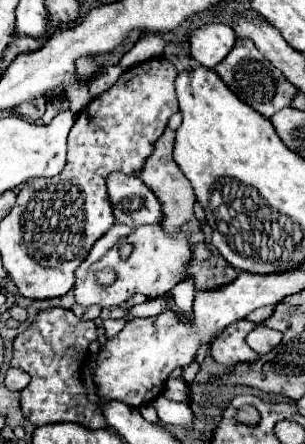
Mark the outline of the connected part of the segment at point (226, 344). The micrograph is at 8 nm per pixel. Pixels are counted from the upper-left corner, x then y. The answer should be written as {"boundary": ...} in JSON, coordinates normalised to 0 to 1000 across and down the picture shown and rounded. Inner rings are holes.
{"boundary":[[[784,721],[751,730],[692,775],[692,802],[738,824],[770,824],[777,815],[830,815],[843,811],[843,793],[830,793],[803,775],[803,757],[836,739],[816,721]]]}

